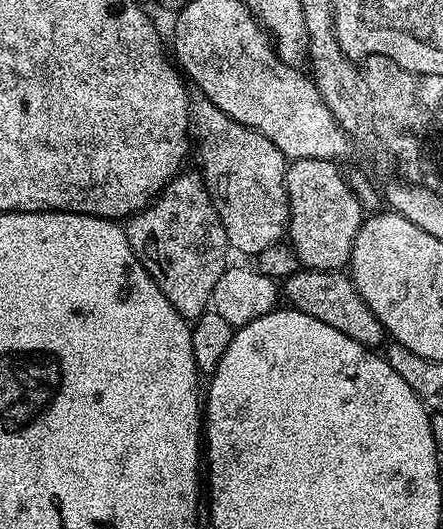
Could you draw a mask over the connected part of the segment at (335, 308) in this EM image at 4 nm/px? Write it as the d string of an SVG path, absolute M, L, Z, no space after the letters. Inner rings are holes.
M298 269L297 273L284 279L283 298L284 301L285 298L289 301L286 303L292 309L303 312L307 316L315 316L319 320L323 320L323 324L331 324L331 328L339 328L339 332L343 332L343 336L351 336L351 340L355 340L363 347L377 348L381 341L386 341L387 335L385 329L381 327L381 321L377 319L375 312L371 312L371 308L367 308L364 300L358 296L352 277L341 270Z

